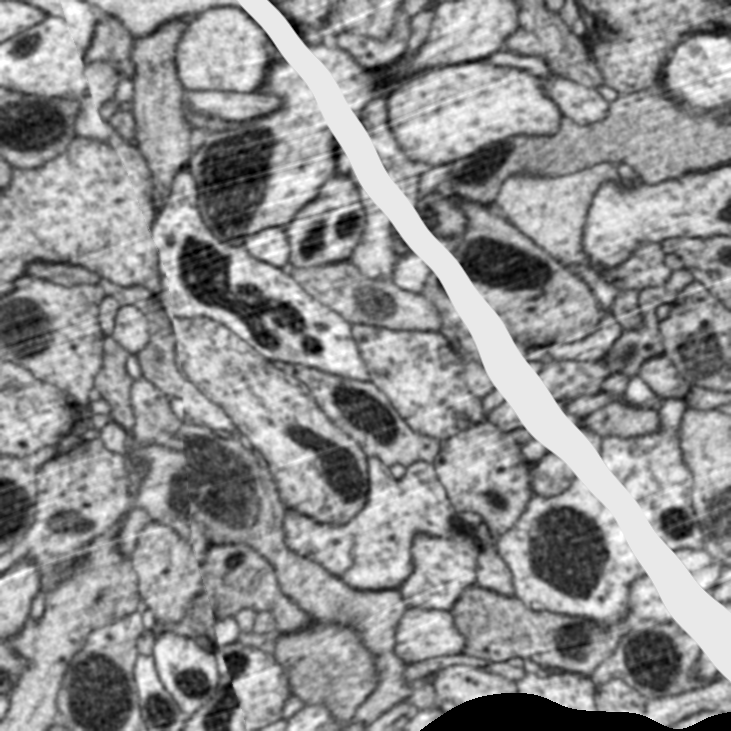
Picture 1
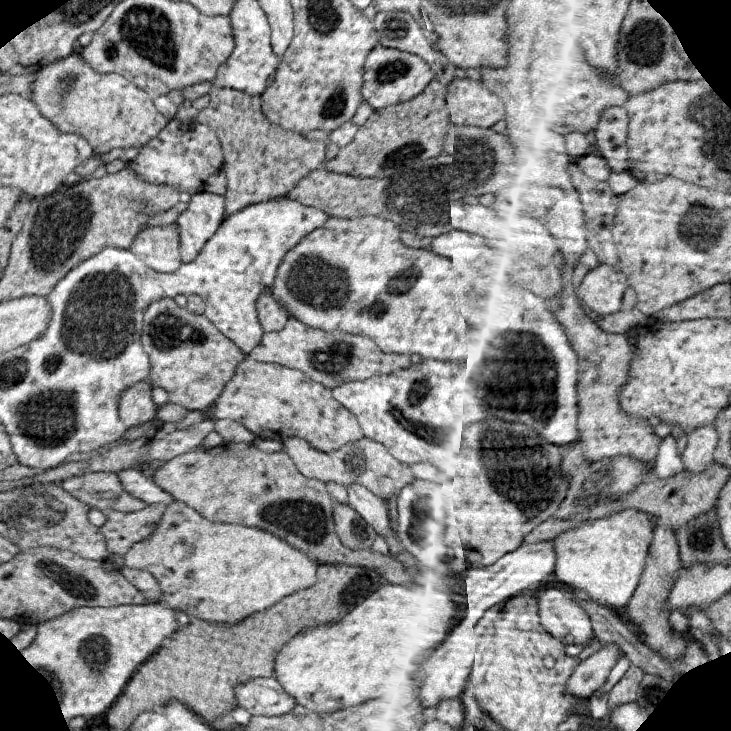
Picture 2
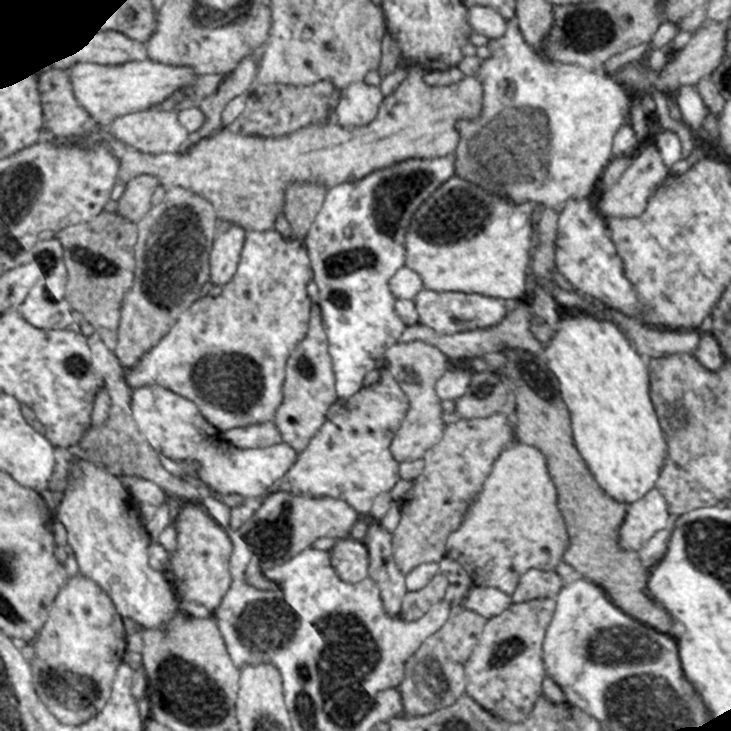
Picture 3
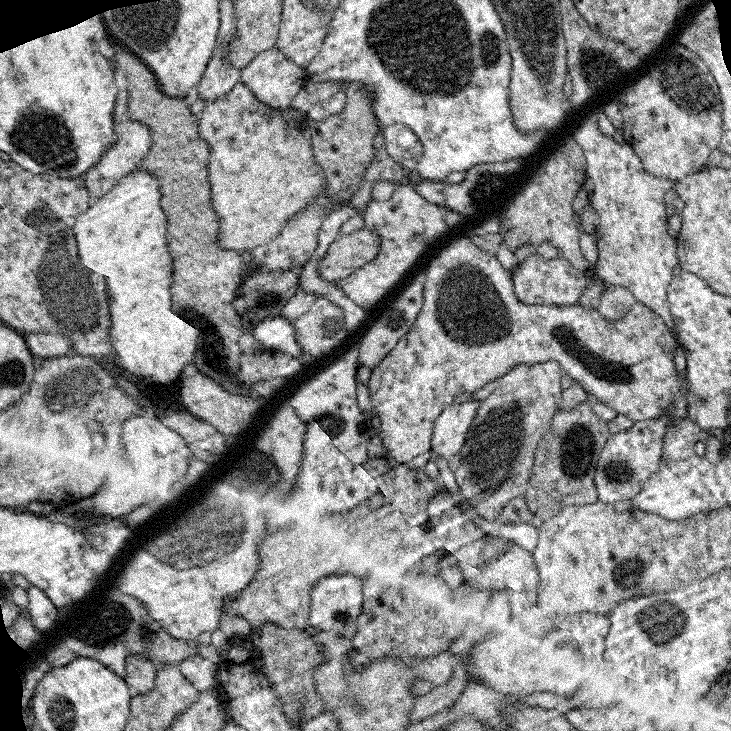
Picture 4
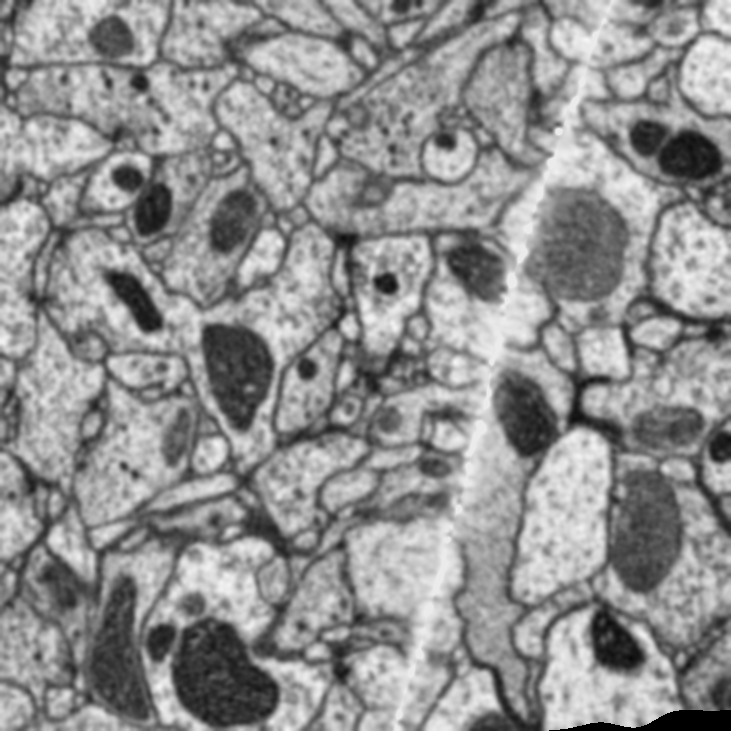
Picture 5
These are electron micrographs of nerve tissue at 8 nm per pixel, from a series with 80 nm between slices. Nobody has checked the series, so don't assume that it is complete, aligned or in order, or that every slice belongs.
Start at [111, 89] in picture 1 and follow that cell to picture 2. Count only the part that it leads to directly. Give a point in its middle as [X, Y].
[699, 455]

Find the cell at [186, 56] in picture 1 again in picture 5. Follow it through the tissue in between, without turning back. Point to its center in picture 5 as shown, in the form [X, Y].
[586, 216]

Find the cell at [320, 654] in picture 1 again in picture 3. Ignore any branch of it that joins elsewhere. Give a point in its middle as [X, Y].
[121, 444]

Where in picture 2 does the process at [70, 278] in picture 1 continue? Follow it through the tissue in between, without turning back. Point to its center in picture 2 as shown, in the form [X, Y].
[716, 301]

